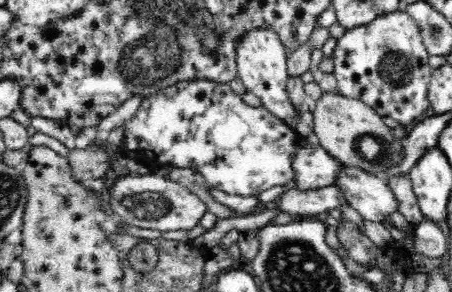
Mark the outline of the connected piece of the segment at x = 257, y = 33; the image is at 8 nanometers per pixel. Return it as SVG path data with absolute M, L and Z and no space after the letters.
M269 27L255 29L249 31L237 43L236 68L238 78L246 86L246 90L257 96L263 108L277 115L289 129L296 132L296 124L304 115L293 106L286 89L286 82L290 78L286 63L288 53L283 43L279 41L279 35L273 33Z

